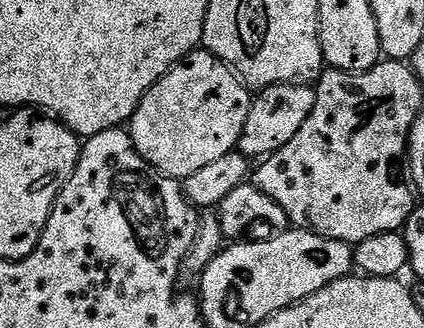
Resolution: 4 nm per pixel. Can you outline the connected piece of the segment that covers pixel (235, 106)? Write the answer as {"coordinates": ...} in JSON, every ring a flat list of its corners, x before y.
{"coordinates":[[199,48,178,61,159,82,140,100,136,112,130,117,128,133,134,144,134,151,152,169,160,171,167,178,179,180,192,176,200,168,220,160,220,156,235,153,244,124,248,124,252,94,243,86,242,79,214,54]]}

